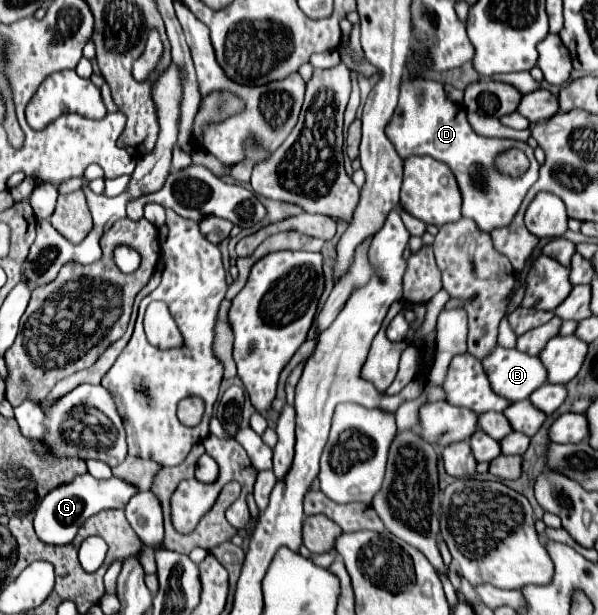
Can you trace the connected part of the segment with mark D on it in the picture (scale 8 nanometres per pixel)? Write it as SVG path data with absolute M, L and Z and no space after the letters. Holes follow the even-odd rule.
M405 79L401 83L395 115L387 125L385 133L389 135L399 157L405 159L411 155L429 155L445 163L459 183L459 191L463 197L463 217L473 219L477 227L487 233L491 233L495 227L505 227L511 223L525 193L537 181L539 163L533 155L533 149L525 141L491 139L477 135L467 123L463 107L449 101L443 85L437 81ZM509 149L521 149L529 157L529 169L517 179L509 175L493 175L493 161Z

